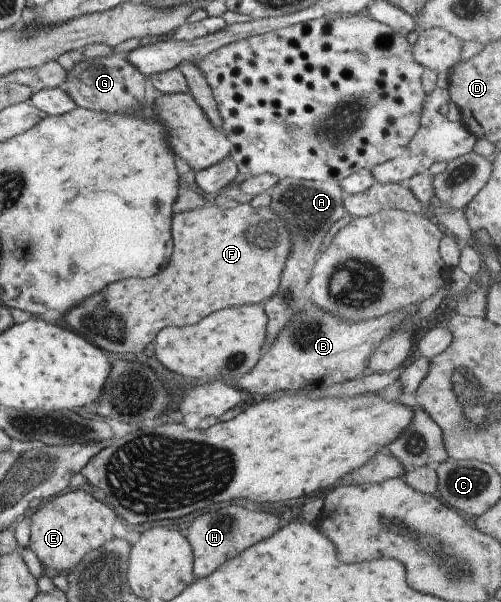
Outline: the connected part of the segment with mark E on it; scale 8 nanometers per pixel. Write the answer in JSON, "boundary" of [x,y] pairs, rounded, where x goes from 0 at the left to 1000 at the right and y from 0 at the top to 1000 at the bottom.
{"boundary":[[[160,812],[110,824],[56,855],[52,865],[60,877],[56,909],[98,955],[134,952],[172,917],[228,894],[222,874],[230,867],[230,854],[210,837]]]}

